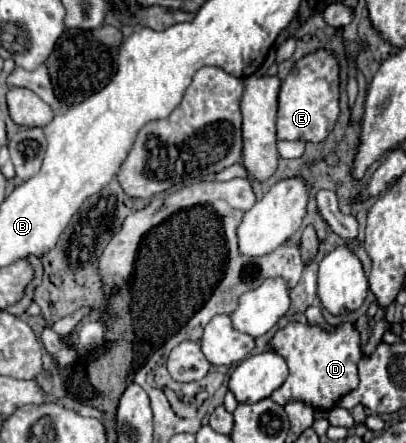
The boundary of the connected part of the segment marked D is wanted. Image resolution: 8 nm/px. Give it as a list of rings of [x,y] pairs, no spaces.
[[[290,322],[286,328],[278,330],[272,338],[270,346],[286,360],[290,368],[290,376],[274,396],[270,396],[276,404],[286,404],[292,400],[300,400],[314,408],[330,410],[334,402],[354,390],[358,386],[358,360],[362,356],[360,350],[360,336],[352,324],[340,324],[336,332],[328,334],[318,326],[304,326],[298,322]]]

